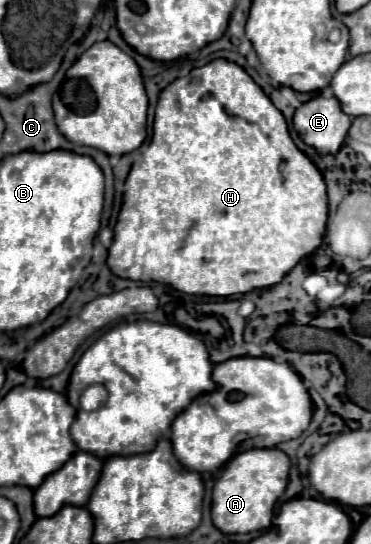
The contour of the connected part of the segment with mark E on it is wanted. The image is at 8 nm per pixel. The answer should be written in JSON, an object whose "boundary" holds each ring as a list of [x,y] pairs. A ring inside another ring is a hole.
{"boundary":[[[315,96],[299,106],[293,116],[293,128],[301,140],[321,154],[335,154],[343,146],[351,122],[335,96]]]}

